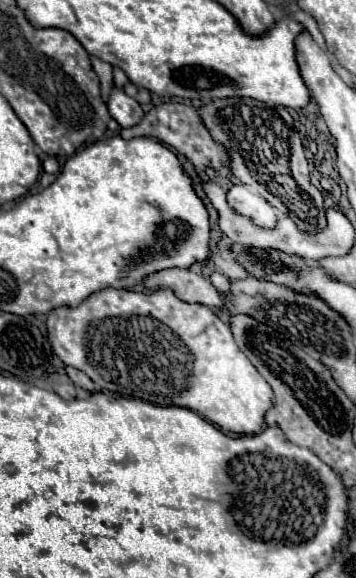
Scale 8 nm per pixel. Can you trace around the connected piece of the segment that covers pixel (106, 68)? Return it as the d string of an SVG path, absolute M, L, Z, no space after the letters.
M91 56L91 66L97 72L97 76L101 78L101 94L103 94L103 100L107 100L107 96L109 96L109 92L113 88L113 66L103 62L97 56Z

